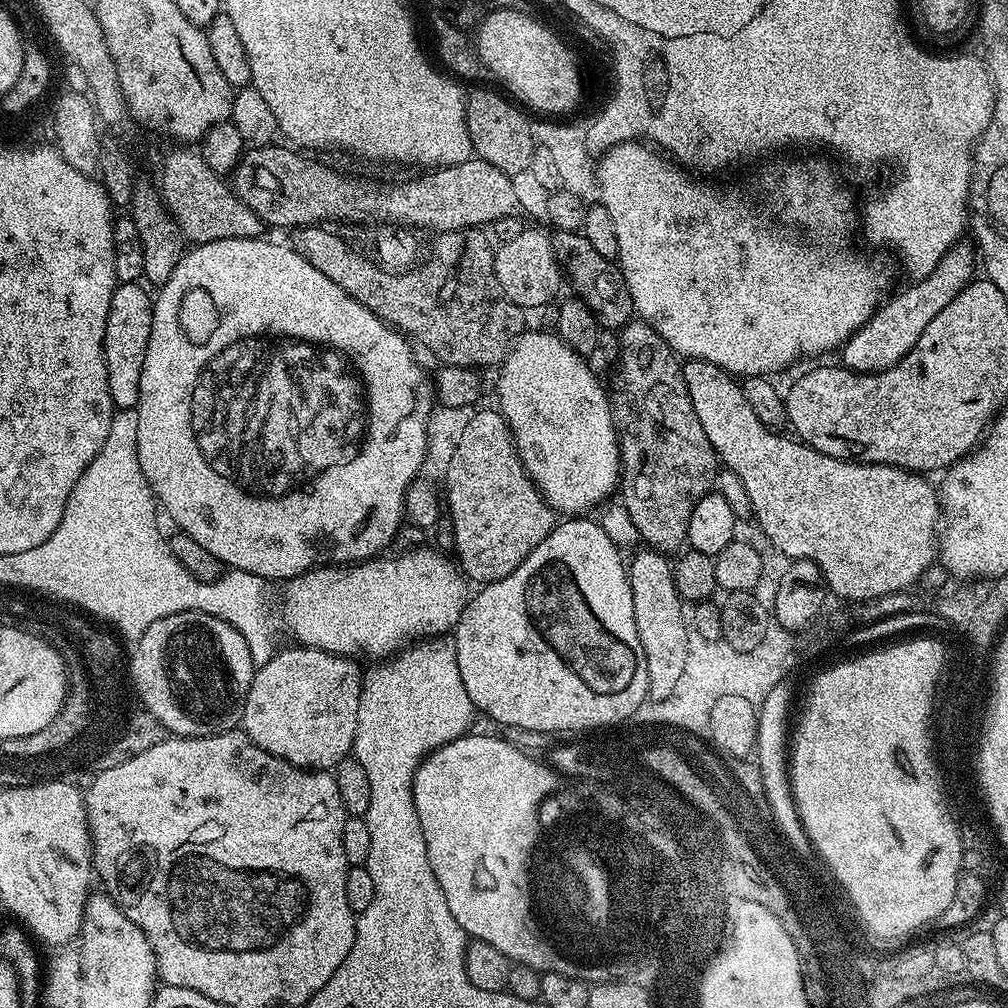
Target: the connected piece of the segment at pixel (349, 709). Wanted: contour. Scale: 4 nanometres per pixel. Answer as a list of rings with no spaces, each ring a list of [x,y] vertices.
[[[291,646],[286,650],[279,649],[273,653],[271,659],[257,667],[255,675],[252,676],[250,690],[247,692],[246,702],[243,708],[243,718],[241,720],[242,730],[247,736],[267,753],[282,757],[294,765],[304,767],[309,770],[332,770],[338,762],[345,759],[351,753],[354,730],[357,729],[358,702],[361,700],[361,686],[363,684],[364,672],[353,657],[336,656],[332,653],[322,651],[318,648],[306,648],[303,646]]]

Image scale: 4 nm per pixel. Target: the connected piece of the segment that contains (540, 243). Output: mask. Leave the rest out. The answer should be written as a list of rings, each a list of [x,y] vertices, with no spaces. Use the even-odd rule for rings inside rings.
[[[532,226],[525,227],[516,238],[503,242],[495,249],[494,274],[504,297],[525,310],[542,306],[557,299],[556,291],[562,286],[562,273],[552,249],[552,237]]]

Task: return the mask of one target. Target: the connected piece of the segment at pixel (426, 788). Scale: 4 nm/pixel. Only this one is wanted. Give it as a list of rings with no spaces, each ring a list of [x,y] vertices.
[[[459,736],[454,742],[444,744],[434,750],[418,766],[412,779],[412,797],[414,810],[418,810],[418,822],[426,838],[426,854],[430,858],[430,870],[446,894],[446,906],[454,914],[458,926],[472,940],[487,942],[495,946],[500,953],[513,964],[530,966],[535,972],[557,972],[566,974],[566,978],[578,978],[587,984],[605,984],[601,972],[583,972],[581,968],[572,968],[564,964],[556,952],[544,948],[532,928],[528,928],[528,892],[524,892],[524,856],[528,856],[528,843],[532,832],[536,832],[536,823],[532,812],[539,812],[536,800],[545,800],[553,795],[555,785],[552,773],[524,760],[520,753],[515,754],[513,745],[496,736]]]

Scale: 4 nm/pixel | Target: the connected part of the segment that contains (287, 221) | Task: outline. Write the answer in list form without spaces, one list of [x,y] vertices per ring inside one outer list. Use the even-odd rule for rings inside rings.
[[[249,147],[230,174],[230,187],[236,197],[268,226],[274,224],[278,228],[295,229],[323,223],[324,218],[352,222],[372,218],[387,219],[392,226],[406,225],[412,230],[429,228],[432,234],[439,234],[492,226],[496,220],[515,216],[518,212],[515,194],[504,189],[506,173],[498,170],[495,162],[480,172],[479,159],[463,160],[425,171],[428,172],[425,176],[406,184],[382,184],[374,188],[366,180],[344,178],[316,160],[307,160],[304,157],[307,155],[291,147],[276,147]]]

